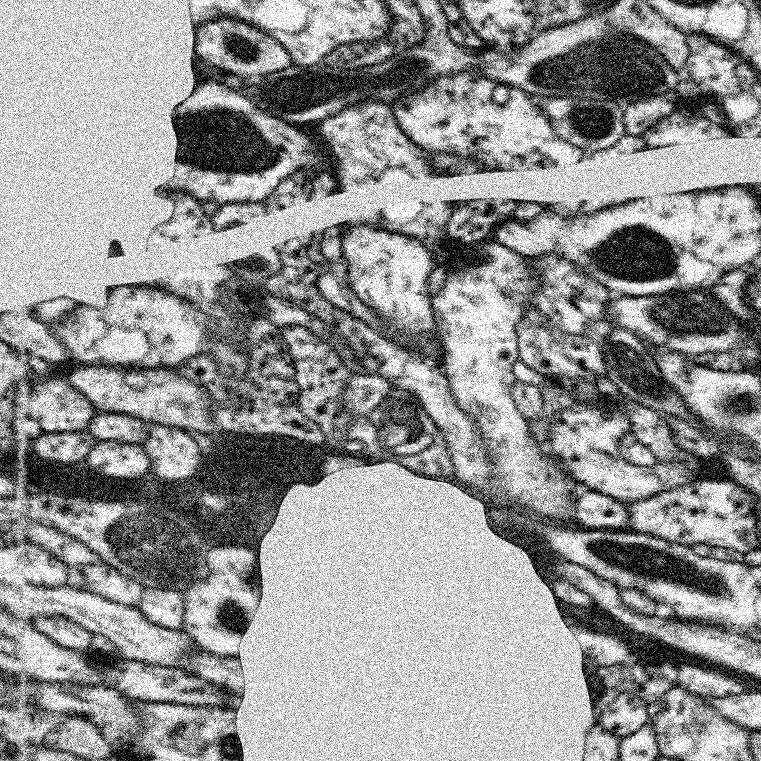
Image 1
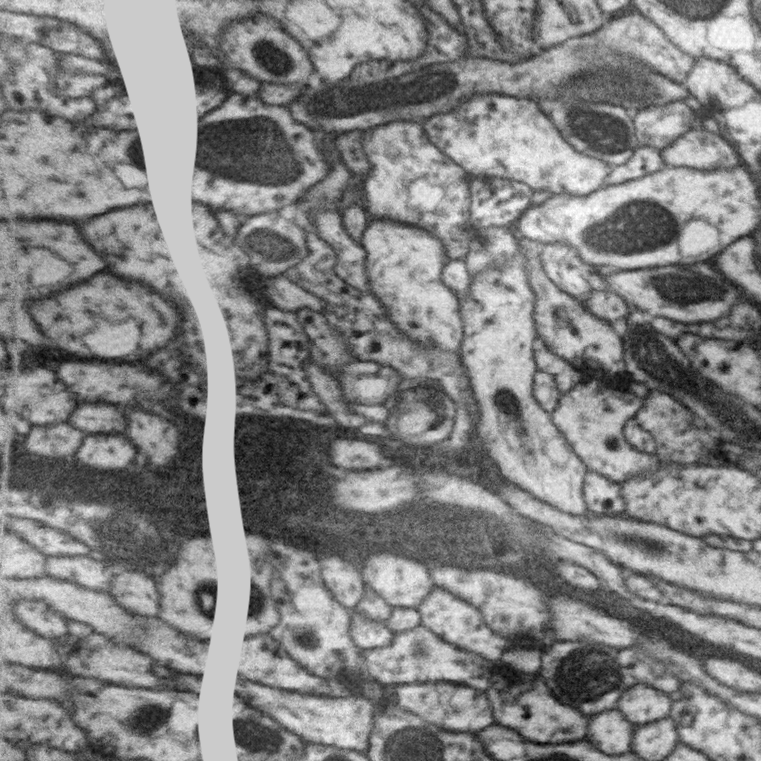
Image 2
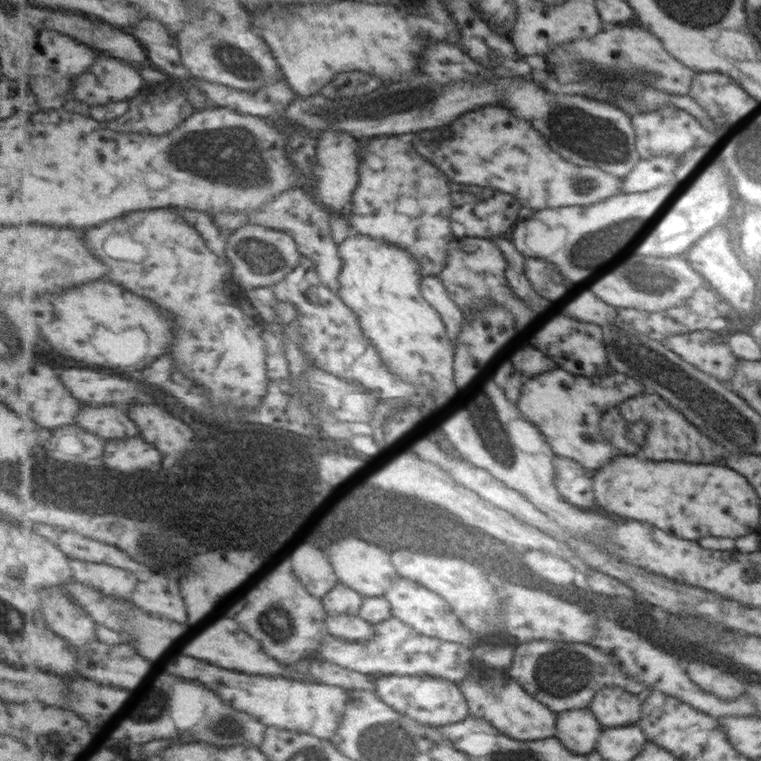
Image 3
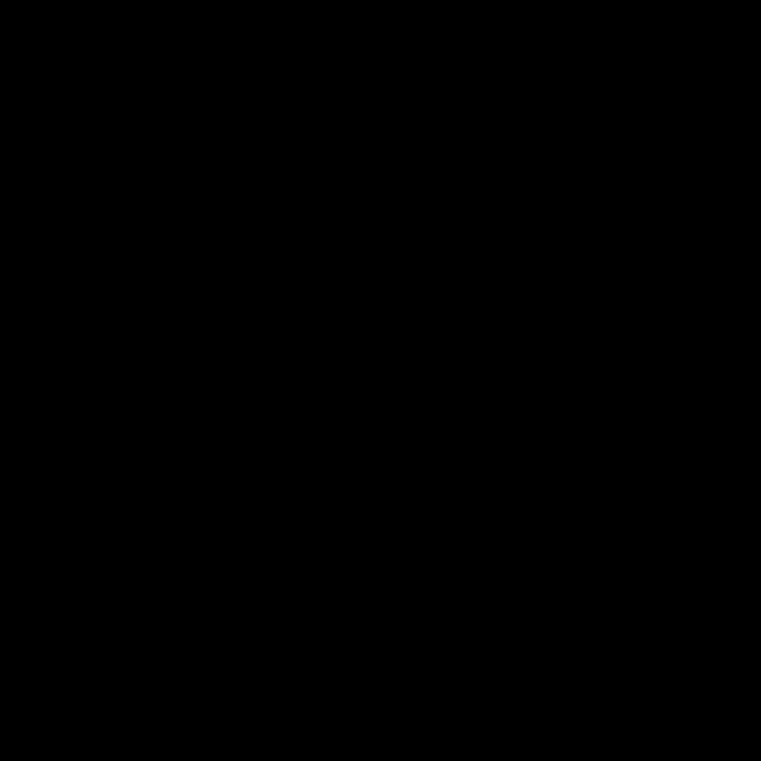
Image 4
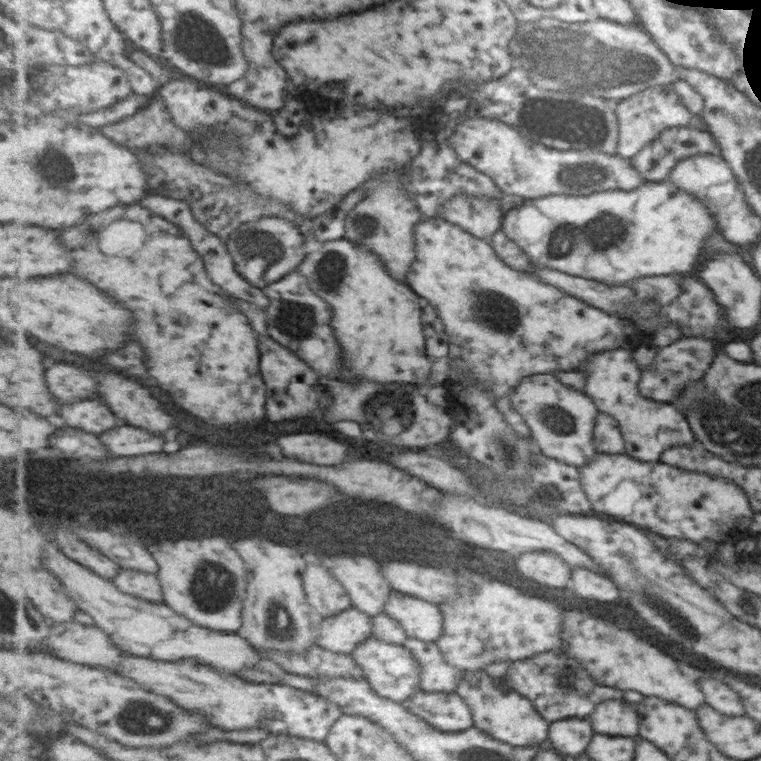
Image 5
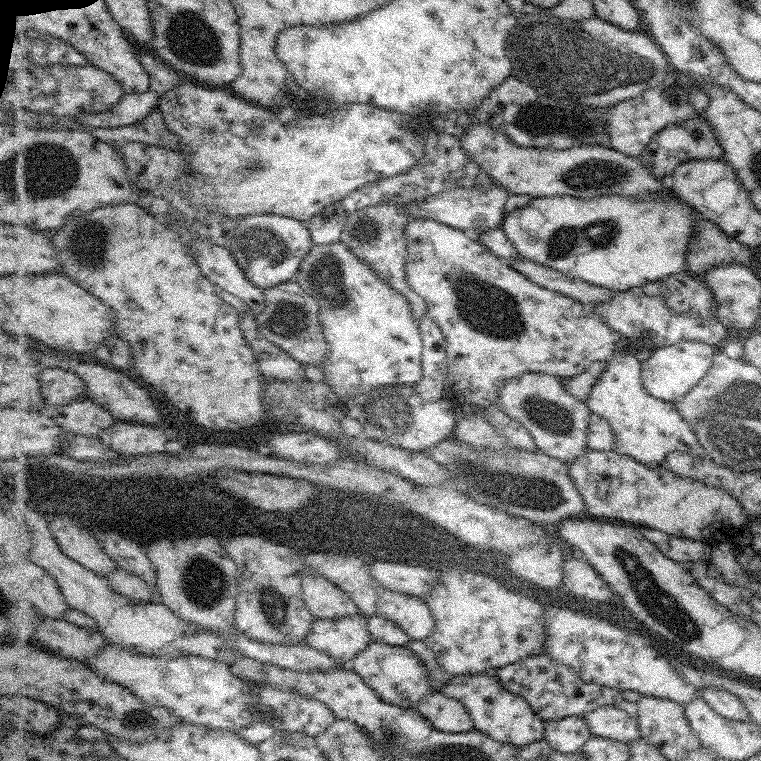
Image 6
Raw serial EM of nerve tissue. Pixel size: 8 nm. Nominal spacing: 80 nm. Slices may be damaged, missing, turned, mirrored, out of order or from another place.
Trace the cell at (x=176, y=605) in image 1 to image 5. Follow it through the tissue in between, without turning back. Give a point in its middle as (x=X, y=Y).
(x=140, y=584)

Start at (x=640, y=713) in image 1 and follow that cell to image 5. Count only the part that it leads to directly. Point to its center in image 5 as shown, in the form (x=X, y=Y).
(x=617, y=718)

